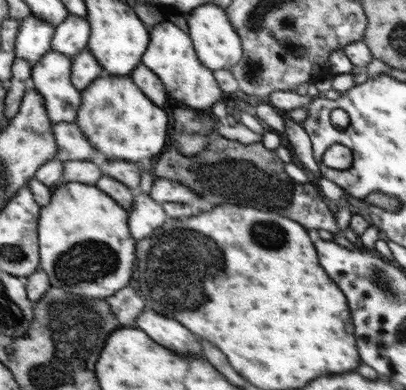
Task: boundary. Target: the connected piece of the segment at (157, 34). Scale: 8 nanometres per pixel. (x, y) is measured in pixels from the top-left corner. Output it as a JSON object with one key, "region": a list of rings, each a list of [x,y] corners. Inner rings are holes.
{"region":[[[167,19],[153,27],[153,43],[149,45],[149,51],[145,53],[145,65],[153,67],[157,75],[161,75],[161,81],[169,89],[169,95],[177,101],[181,101],[187,107],[193,109],[207,109],[211,107],[219,97],[219,89],[215,77],[211,77],[211,70],[205,68],[199,59],[195,59],[196,53],[193,53],[191,47],[192,41],[189,41],[189,35],[173,27],[173,23]]]}

